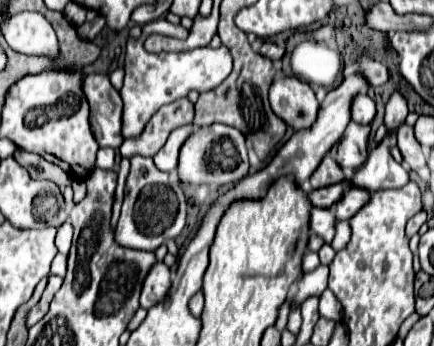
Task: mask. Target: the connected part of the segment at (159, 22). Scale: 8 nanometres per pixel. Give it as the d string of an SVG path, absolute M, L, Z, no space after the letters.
M156 19L142 27L142 35L138 39L128 39L126 61L124 61L126 77L124 77L124 87L120 89L120 97L124 101L124 109L122 109L122 137L124 139L138 137L142 129L146 127L146 123L150 121L150 117L162 105L174 103L176 99L186 97L190 91L198 91L198 93L210 91L218 87L232 71L232 57L224 45L218 49L204 47L204 49L192 49L184 53L148 53L144 49L144 41L152 33L160 33L160 35L168 35L176 39L188 37L188 31L182 25L172 25L166 19Z

